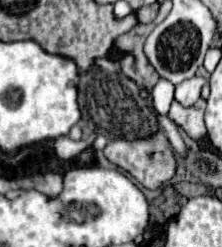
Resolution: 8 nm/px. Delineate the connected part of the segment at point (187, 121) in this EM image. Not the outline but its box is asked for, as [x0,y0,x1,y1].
[168,99,206,141]

